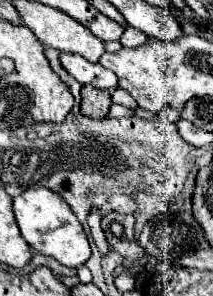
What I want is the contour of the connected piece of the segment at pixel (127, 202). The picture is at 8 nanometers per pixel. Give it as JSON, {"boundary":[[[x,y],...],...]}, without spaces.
{"boundary":[[[114,193],[112,197],[108,197],[108,205],[112,211],[120,211],[120,213],[134,213],[136,211],[134,199],[128,195],[120,195],[120,193]]]}

